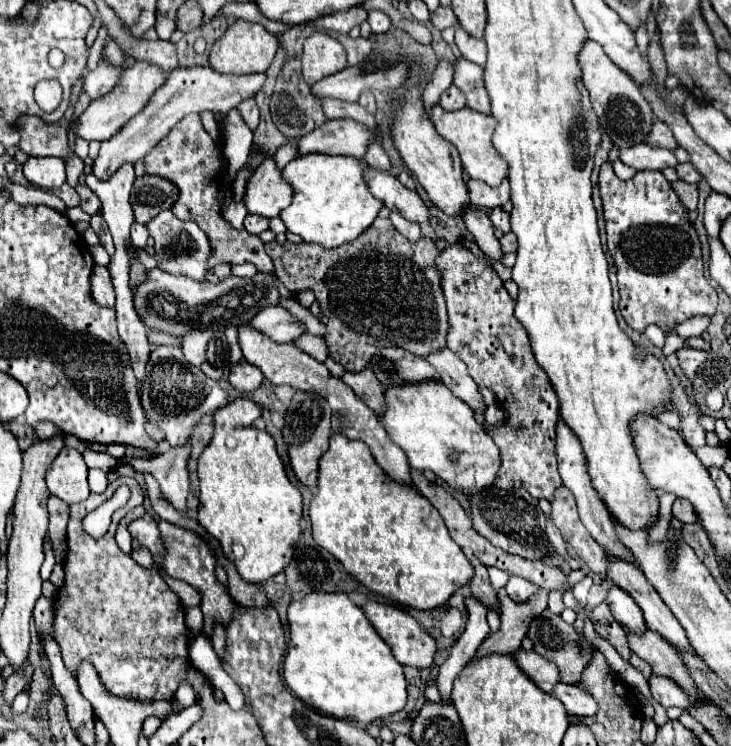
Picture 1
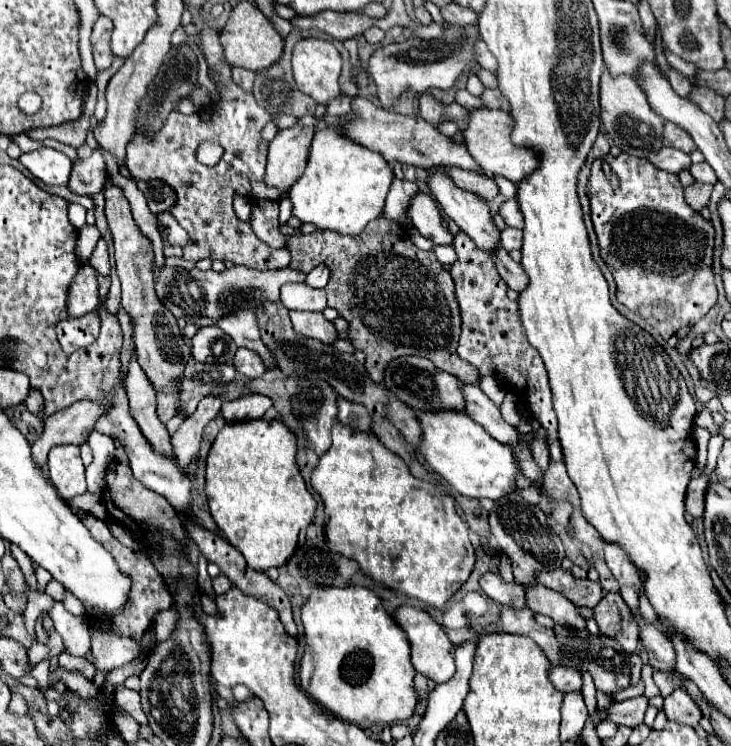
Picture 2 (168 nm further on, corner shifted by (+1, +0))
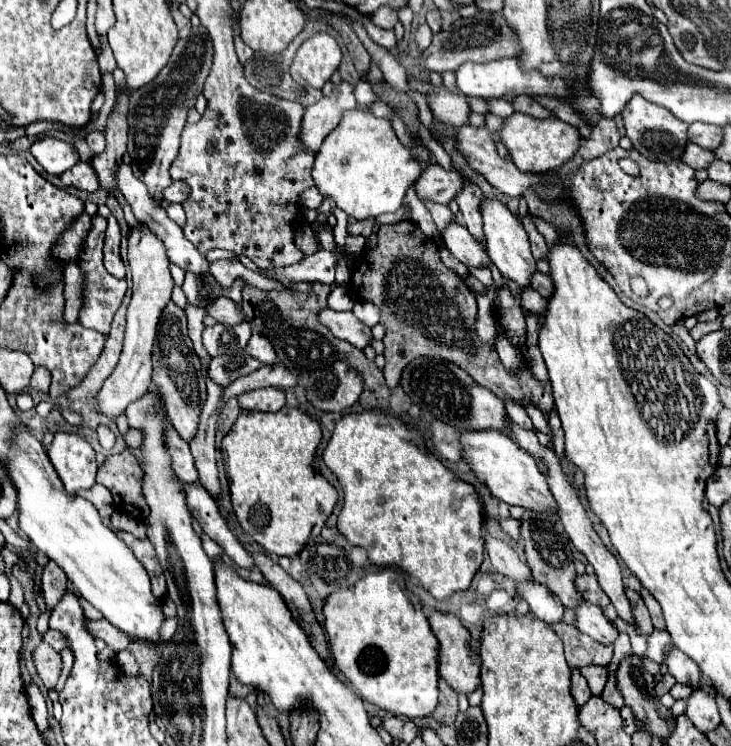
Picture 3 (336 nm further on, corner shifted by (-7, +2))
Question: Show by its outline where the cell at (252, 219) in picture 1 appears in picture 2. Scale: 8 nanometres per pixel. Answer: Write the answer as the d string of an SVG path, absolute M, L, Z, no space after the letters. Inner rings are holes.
M253 201L253 231L271 247L285 247L287 235L279 231L279 203Z

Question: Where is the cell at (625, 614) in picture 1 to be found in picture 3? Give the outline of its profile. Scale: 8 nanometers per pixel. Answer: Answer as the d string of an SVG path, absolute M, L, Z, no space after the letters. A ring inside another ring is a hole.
M677 647L669 649L669 653L665 657L665 663L667 663L667 671L677 679L677 683L691 685L693 689L699 685L701 671L699 671L697 663L693 663L693 659L689 659Z

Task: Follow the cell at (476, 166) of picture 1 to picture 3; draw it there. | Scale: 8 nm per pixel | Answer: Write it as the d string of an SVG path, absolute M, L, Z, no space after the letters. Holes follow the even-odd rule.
M513 113L503 121L503 125L499 129L499 139L507 147L515 167L525 173L553 171L553 169L561 167L567 159L571 159L581 145L581 135L579 135L577 127L573 127L557 117L535 119L535 117L523 115L523 113Z

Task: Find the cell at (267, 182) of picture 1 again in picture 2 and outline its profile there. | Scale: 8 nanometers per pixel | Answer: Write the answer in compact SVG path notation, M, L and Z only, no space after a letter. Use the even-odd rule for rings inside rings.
M295 123L293 127L275 135L275 139L269 143L265 175L267 185L285 191L303 175L313 135L315 127L301 123Z

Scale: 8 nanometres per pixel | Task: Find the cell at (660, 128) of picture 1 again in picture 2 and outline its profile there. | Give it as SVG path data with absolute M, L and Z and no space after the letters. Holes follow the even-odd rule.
M665 123L663 143L665 143L665 147L675 147L675 149L681 149L685 153L693 153L697 149L697 145L689 137L689 133L685 133L679 125L675 127L673 123Z

